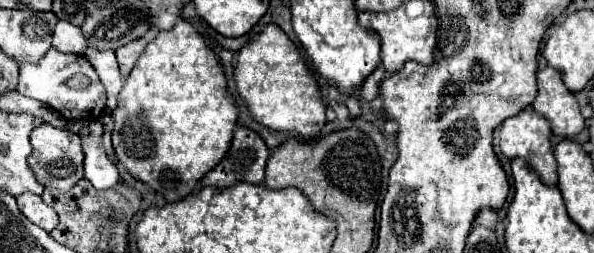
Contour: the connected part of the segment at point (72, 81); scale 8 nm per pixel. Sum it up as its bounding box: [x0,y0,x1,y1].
[17,48,107,122]

